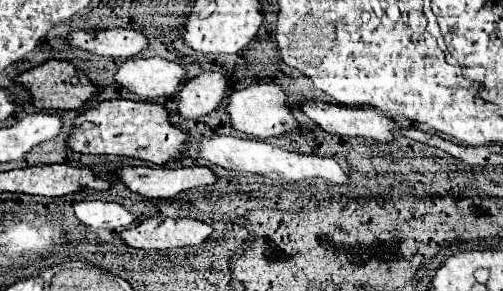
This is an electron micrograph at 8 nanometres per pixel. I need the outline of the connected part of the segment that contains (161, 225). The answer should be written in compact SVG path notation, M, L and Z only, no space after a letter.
M148 217L140 225L124 229L122 239L136 249L172 249L184 245L198 245L210 237L214 229L198 219Z

